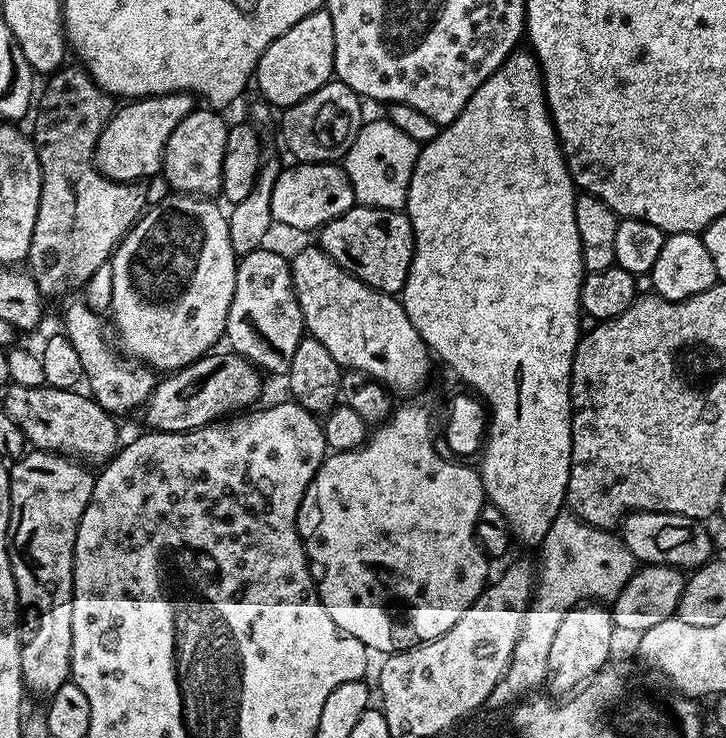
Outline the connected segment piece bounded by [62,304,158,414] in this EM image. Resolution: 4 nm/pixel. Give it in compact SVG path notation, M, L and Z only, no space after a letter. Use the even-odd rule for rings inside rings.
M72 304L64 312L63 335L74 342L74 350L78 350L78 358L82 358L82 370L87 391L92 399L106 411L113 414L128 412L131 408L139 409L145 405L156 387L158 376L153 369L131 359L125 358L108 341L109 329L100 321L96 312L91 312L84 304ZM113 348L113 349L112 349Z

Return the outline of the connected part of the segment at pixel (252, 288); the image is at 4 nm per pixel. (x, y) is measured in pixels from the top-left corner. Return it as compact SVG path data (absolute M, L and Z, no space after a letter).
M261 246L239 257L234 298L230 302L224 336L231 351L237 352L265 373L287 373L290 358L294 358L294 350L298 350L298 342L306 336L302 310L292 285L292 266L287 255L284 257L280 252L271 252L268 246Z

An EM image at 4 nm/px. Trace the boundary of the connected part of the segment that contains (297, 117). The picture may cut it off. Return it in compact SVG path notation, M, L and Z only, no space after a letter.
M331 79L323 84L310 98L302 98L294 106L283 109L280 120L280 136L293 156L293 161L306 164L327 164L339 161L348 153L354 138L365 123L365 105L362 98L341 80Z

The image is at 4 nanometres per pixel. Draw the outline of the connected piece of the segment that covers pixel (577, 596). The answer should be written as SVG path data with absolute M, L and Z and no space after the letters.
M571 514L554 518L539 552L540 568L538 564L532 599L508 663L508 672L491 692L492 701L503 710L544 684L550 662L550 642L554 642L554 634L558 634L558 626L562 626L562 618L566 618L570 609L585 602L615 600L638 567L636 556L630 554L615 531L595 528Z

